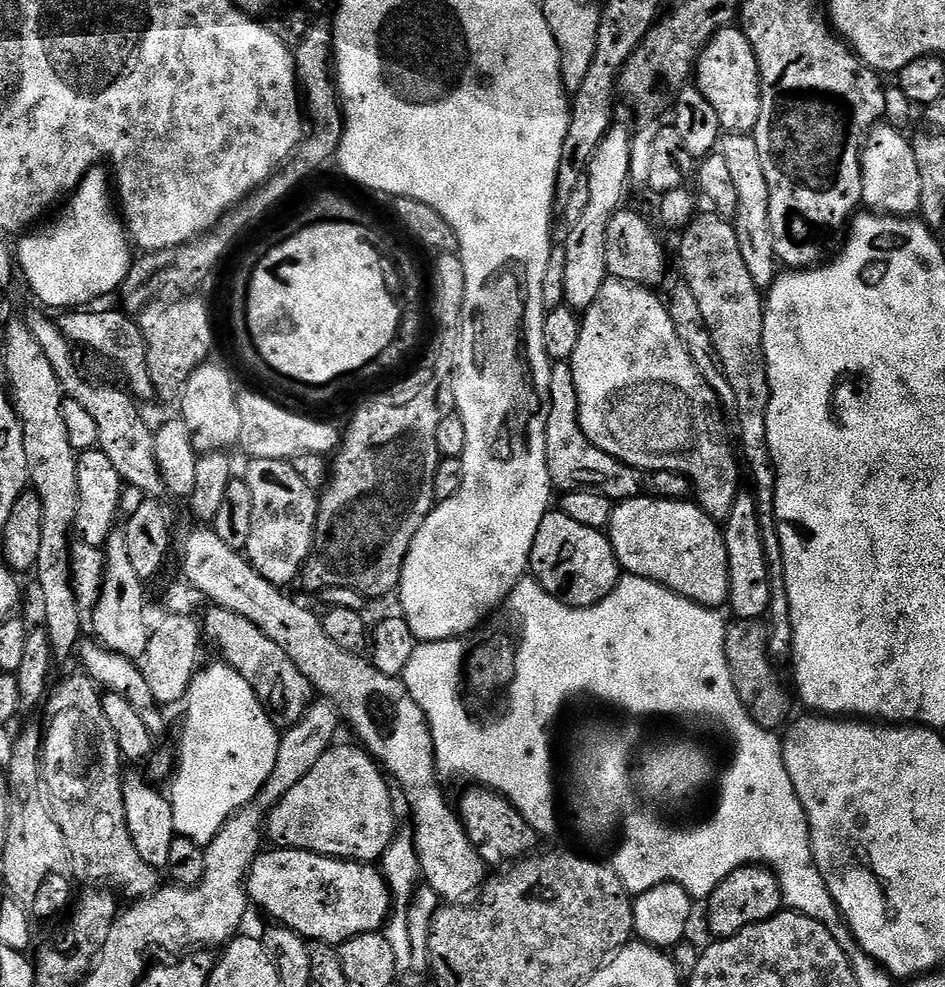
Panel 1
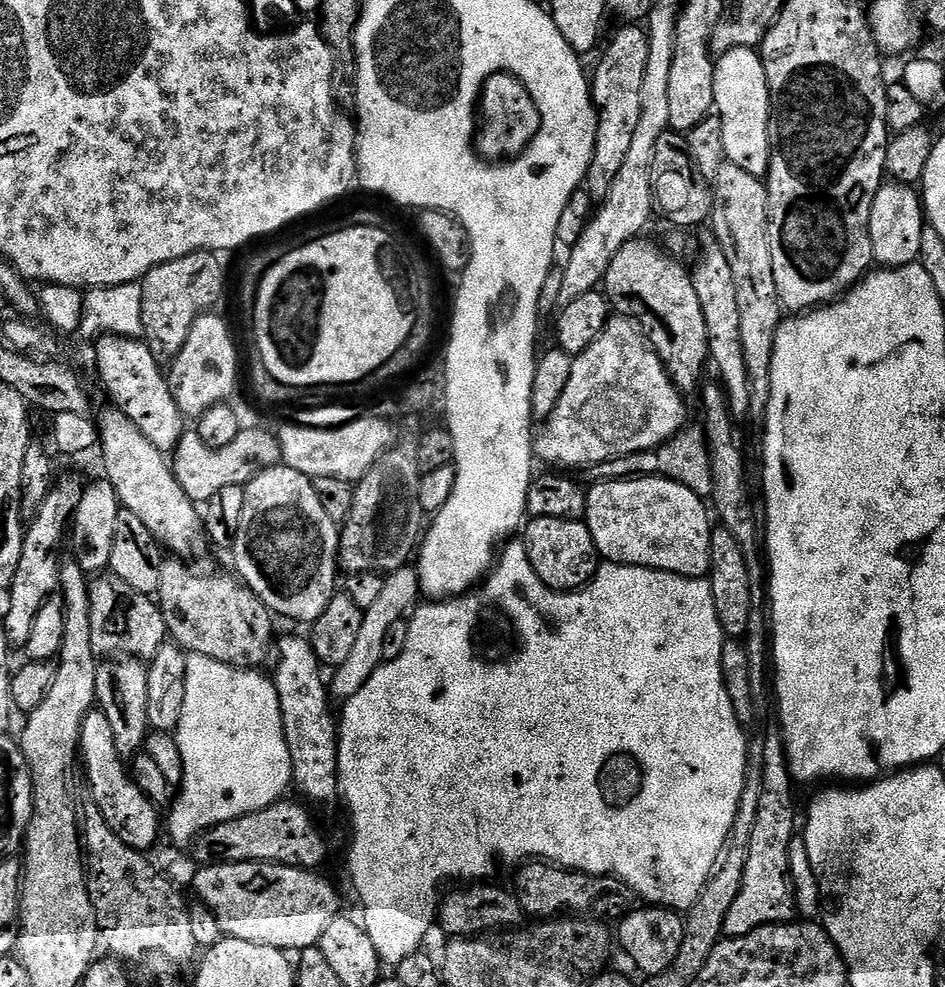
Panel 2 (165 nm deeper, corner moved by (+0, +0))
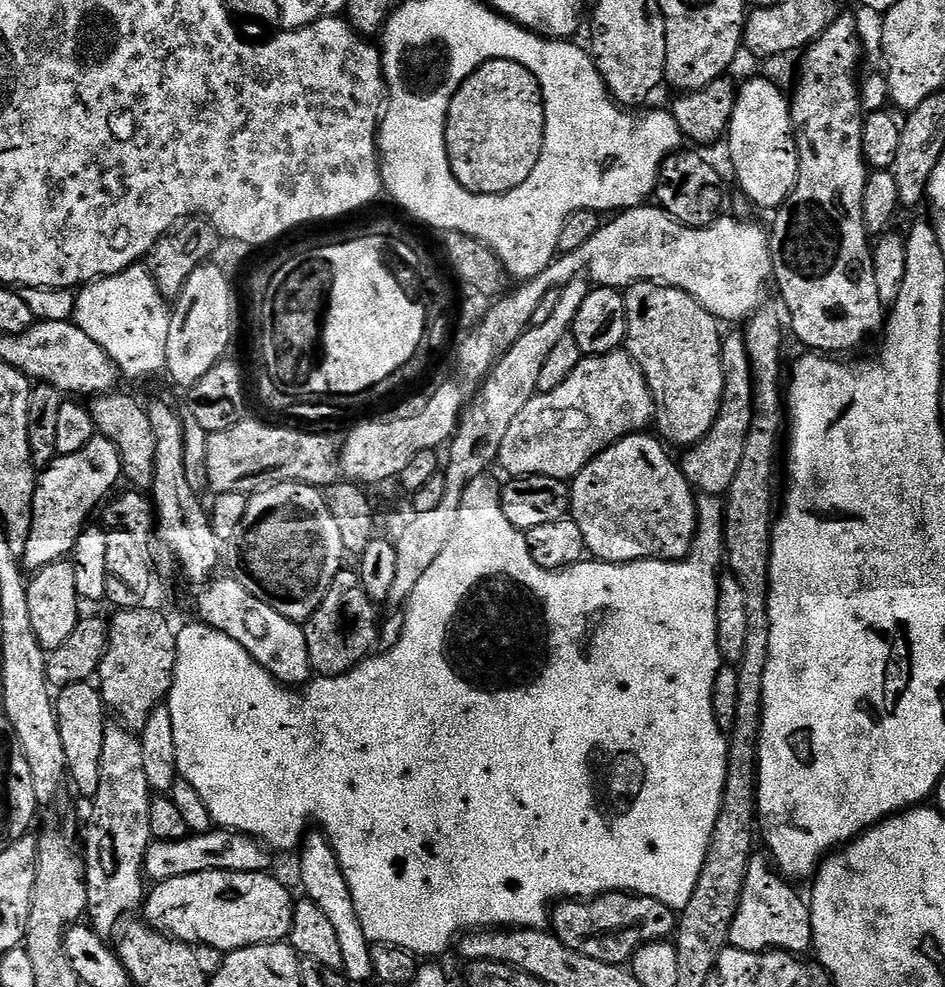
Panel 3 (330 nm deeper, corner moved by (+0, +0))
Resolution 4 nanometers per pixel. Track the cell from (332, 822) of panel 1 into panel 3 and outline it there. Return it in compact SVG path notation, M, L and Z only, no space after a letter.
M213 830L197 832L181 840L153 840L146 850L144 874L149 881L186 878L195 872L268 872L272 860L269 849L243 832Z

